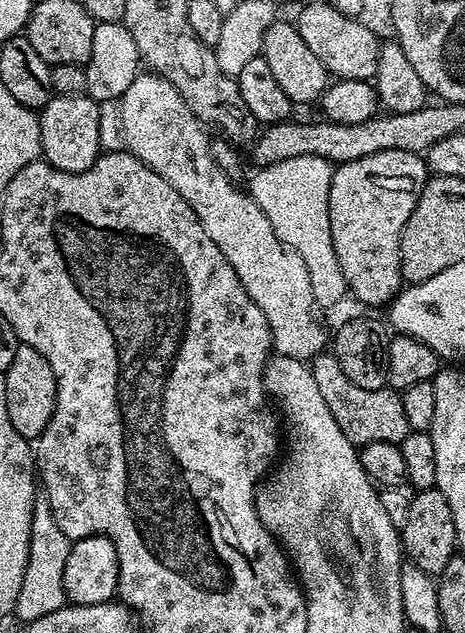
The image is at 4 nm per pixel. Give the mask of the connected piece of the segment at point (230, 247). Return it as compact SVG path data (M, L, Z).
M140 72L118 103L124 147L153 172L165 176L165 180L169 180L169 184L173 184L173 188L181 192L189 208L197 212L197 220L201 228L205 228L209 240L213 240L213 244L221 248L225 260L233 264L237 280L241 280L245 292L253 296L253 304L257 304L257 308L265 312L265 320L271 329L274 353L295 358L298 362L307 362L324 353L329 346L329 330L323 327L323 322L319 319L321 307L315 302L313 284L309 284L309 268L305 268L305 260L301 260L301 256L297 256L297 252L293 252L293 248L289 248L277 236L277 232L273 232L273 224L269 224L265 212L261 212L250 193L230 182L225 172L217 168L209 152L208 131L199 118L193 116L189 104L181 100L181 92L177 92L177 88L173 88L173 84L169 84L169 80L165 80L160 74Z

